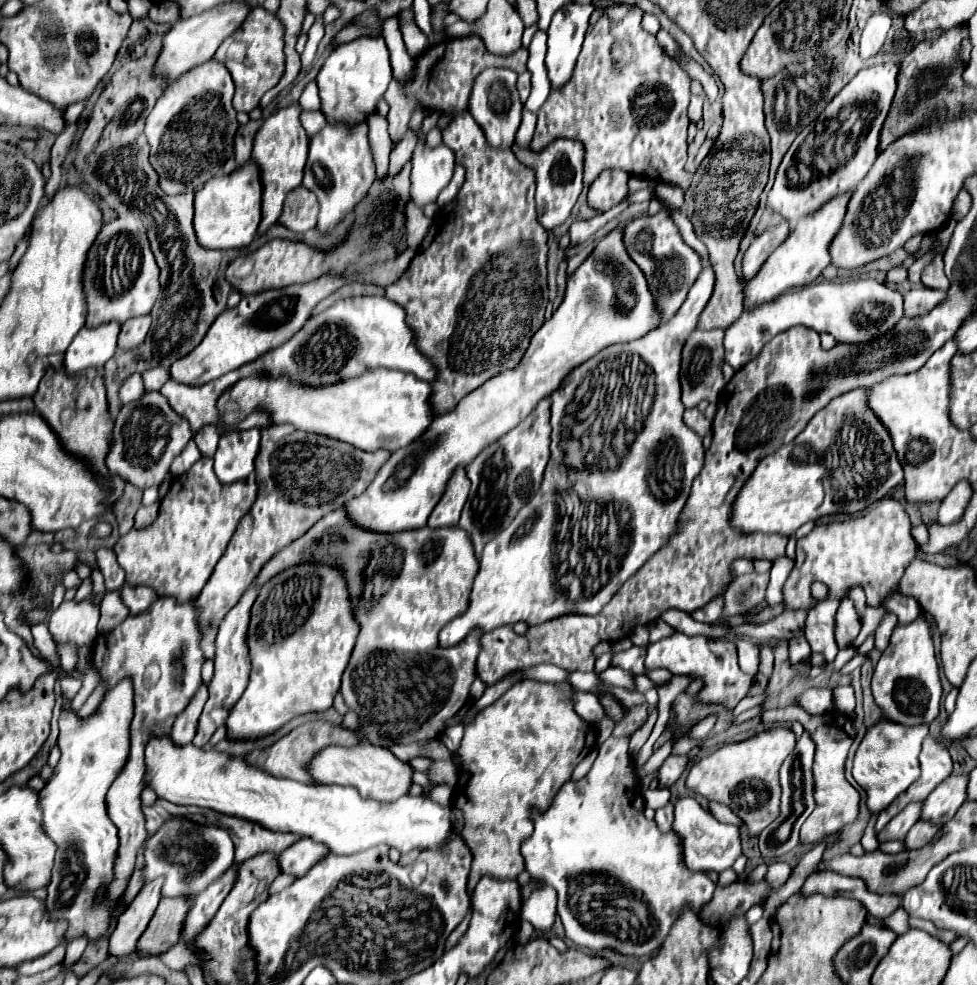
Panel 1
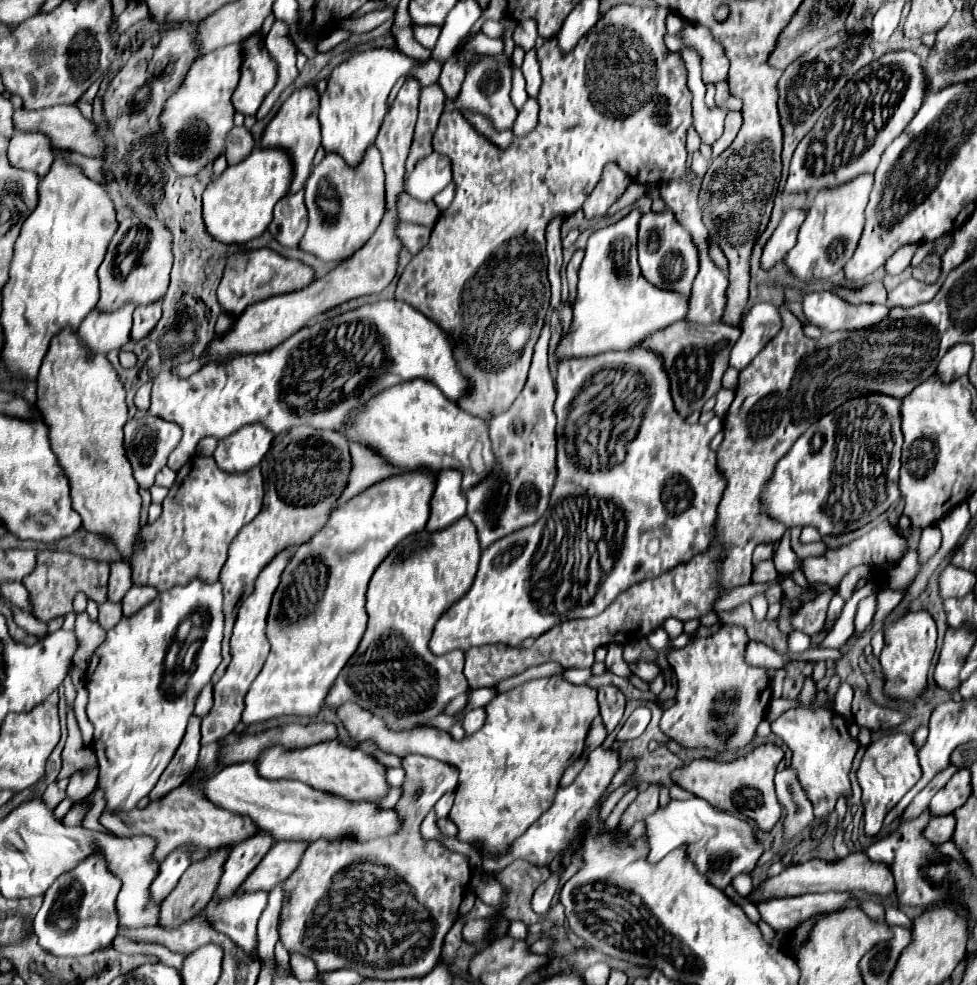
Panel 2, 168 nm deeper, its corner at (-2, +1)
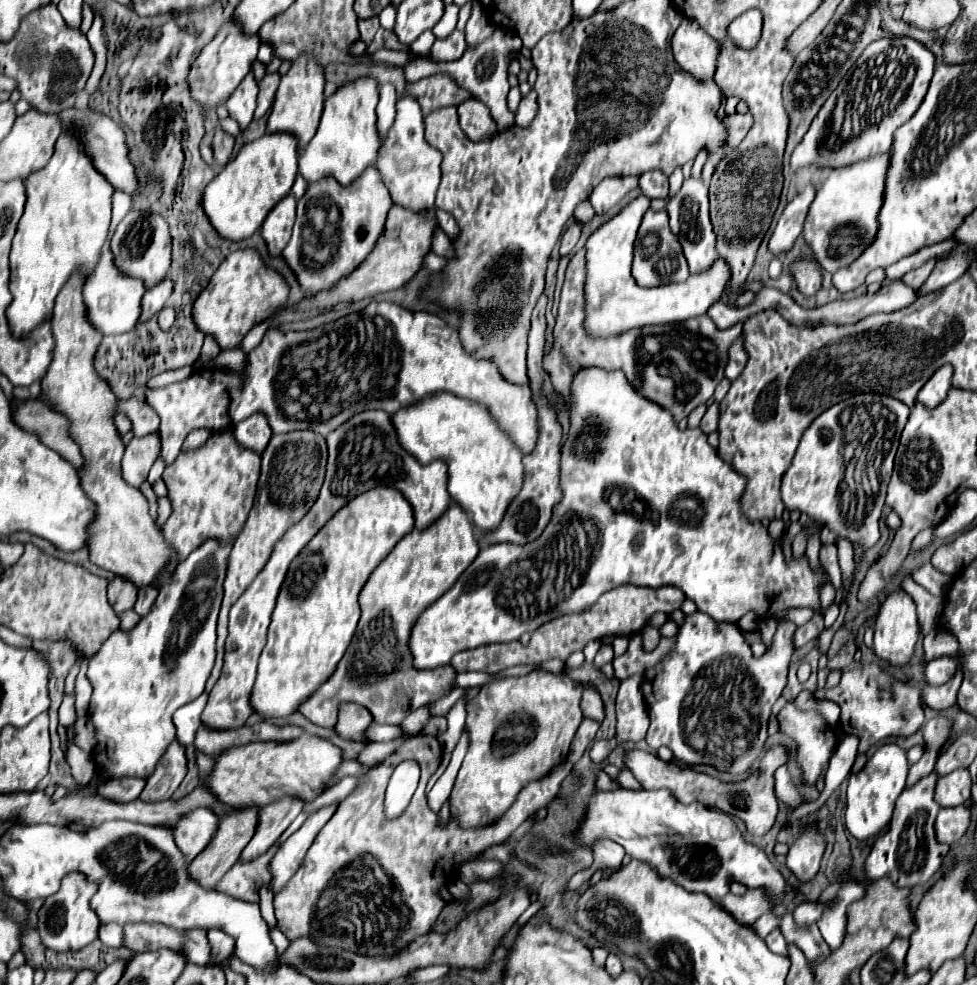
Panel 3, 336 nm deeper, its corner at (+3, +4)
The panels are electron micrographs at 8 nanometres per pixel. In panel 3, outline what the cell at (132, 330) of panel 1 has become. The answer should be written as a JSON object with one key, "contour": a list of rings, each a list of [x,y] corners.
{"contour":[[[163,279],[159,285],[155,285],[153,289],[149,289],[149,291],[143,295],[139,323],[149,321],[151,317],[155,317],[155,315],[163,309],[165,301],[167,301],[169,295],[171,295],[171,289],[173,289],[173,283],[171,283],[169,279]]]}

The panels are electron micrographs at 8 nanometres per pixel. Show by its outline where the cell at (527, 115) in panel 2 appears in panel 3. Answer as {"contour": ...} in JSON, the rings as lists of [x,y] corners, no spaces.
{"contour":[[[531,91],[529,95],[525,95],[521,99],[519,109],[515,111],[515,125],[517,127],[527,127],[533,121],[535,113],[537,113],[537,93]]]}

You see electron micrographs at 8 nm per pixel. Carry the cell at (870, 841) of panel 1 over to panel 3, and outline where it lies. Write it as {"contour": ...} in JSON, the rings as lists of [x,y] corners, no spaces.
{"contour":[[[929,773],[921,781],[917,781],[911,789],[905,789],[895,805],[893,819],[889,829],[875,841],[869,857],[865,859],[865,873],[869,879],[891,879],[897,887],[913,889],[917,885],[925,885],[941,867],[945,857],[945,845],[931,837],[935,817],[939,813],[939,805],[933,799],[933,789],[937,783],[937,775]]]}

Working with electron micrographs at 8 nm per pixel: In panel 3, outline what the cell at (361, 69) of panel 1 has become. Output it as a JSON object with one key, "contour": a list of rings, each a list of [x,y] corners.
{"contour":[[[359,77],[343,83],[329,99],[325,99],[321,125],[299,157],[299,173],[311,183],[325,175],[333,175],[341,185],[355,181],[377,159],[375,107],[379,101],[379,83],[373,77]]]}

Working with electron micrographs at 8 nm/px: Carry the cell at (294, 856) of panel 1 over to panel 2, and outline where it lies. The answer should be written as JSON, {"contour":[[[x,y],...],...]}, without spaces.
{"contour":[[[288,840],[276,842],[270,848],[270,852],[262,858],[262,862],[254,868],[254,872],[242,882],[236,894],[258,892],[258,890],[268,892],[278,882],[284,882],[298,868],[300,858],[306,848],[308,844],[298,844],[298,842],[288,842]]]}

